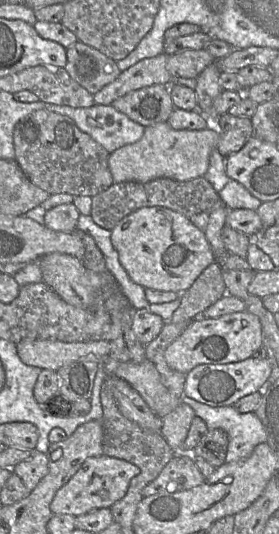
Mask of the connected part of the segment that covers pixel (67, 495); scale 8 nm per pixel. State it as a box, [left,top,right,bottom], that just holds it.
[50,455,140,517]

